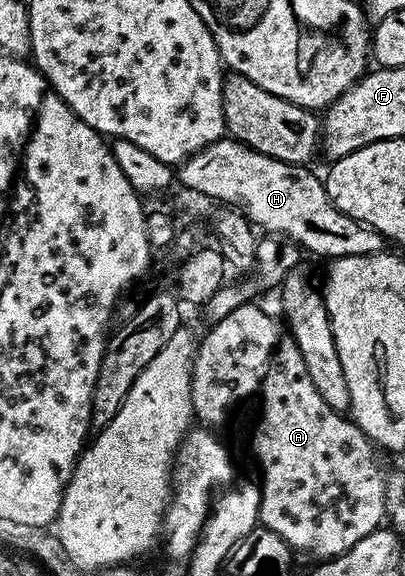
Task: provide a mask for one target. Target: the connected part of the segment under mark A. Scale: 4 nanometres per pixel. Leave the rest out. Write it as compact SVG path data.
M245 304L234 308L222 320L211 323L207 327L204 339L199 339L192 355L192 412L197 419L200 418L205 427L217 428L216 426L237 426L248 437L252 450L256 453L256 462L260 465L260 474L264 482L260 486L260 520L259 525L270 532L278 532L286 540L293 551L304 554L317 554L317 559L327 560L337 558L344 554L358 540L370 536L375 530L381 529L386 518L386 488L388 487L388 474L382 463L376 459L377 447L371 438L360 431L355 421L349 420L345 415L339 414L322 396L318 396L318 388L314 388L314 380L310 380L310 372L306 372L306 360L302 360L302 352L298 352L296 342L291 333L286 332L285 327L273 315L262 312L258 304Z

